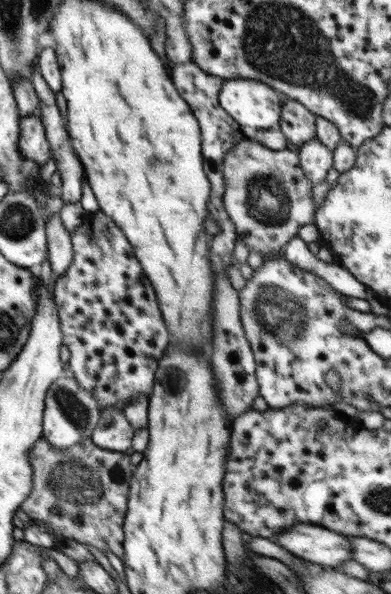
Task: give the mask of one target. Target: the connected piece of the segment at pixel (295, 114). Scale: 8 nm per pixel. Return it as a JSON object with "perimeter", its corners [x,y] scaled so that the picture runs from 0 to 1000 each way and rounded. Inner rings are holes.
{"perimeter":[[[737,168],[719,180],[716,219],[734,237],[767,247],[806,231],[806,195],[757,168]]]}

